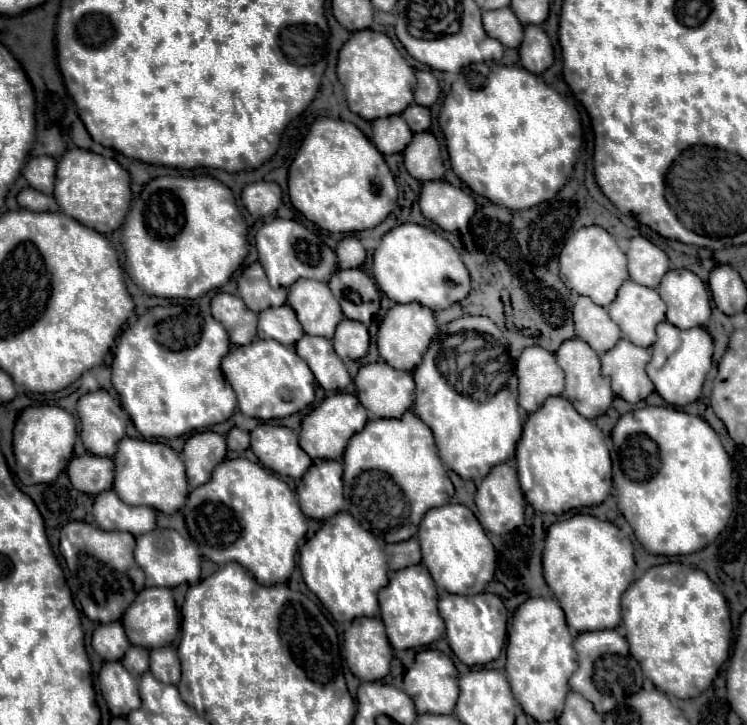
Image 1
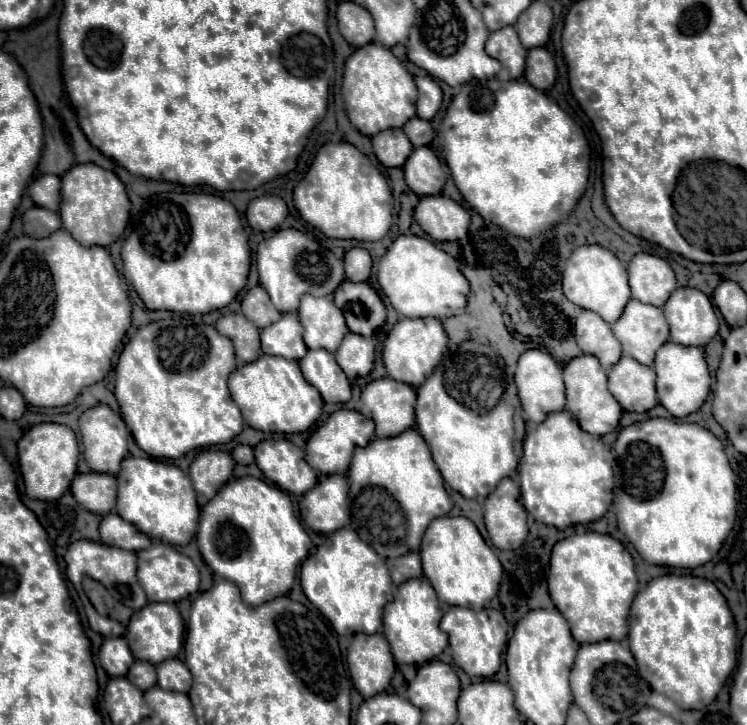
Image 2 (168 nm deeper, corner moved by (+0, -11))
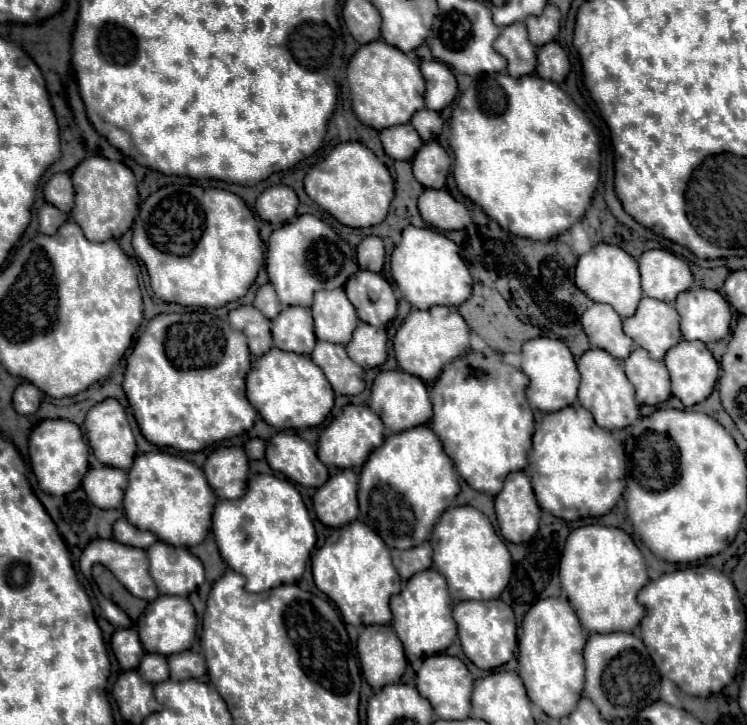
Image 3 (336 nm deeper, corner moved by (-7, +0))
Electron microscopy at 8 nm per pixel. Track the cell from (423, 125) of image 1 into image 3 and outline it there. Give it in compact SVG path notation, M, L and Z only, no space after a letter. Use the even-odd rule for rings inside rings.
M420 109L412 115L410 123L414 125L414 129L420 133L422 141L432 141L440 135L442 131L442 119L436 111L430 111L430 109Z

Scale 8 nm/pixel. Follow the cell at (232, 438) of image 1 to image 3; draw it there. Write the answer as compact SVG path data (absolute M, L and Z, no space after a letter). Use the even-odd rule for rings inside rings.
M254 437L254 439L250 439L250 441L244 445L244 451L246 451L246 455L248 455L250 459L262 459L262 457L264 457L264 441L258 439L258 437Z

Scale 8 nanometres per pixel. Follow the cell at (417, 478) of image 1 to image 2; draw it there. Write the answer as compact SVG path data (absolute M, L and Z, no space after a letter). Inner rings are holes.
M413 428L401 436L389 440L375 438L367 448L357 448L349 468L349 488L353 528L383 558L419 550L427 524L453 508L429 448Z

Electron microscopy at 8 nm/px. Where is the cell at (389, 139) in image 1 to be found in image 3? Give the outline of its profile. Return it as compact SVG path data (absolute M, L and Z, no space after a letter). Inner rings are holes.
M410 123L382 129L380 131L380 141L382 141L384 151L386 151L388 157L404 159L404 161L410 161L422 145L420 135L416 133L416 129L412 129Z

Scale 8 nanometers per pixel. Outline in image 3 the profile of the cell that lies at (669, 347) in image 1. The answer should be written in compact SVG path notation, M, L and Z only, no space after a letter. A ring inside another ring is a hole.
M680 341L668 349L664 363L670 371L672 395L686 407L704 401L718 379L718 363L702 341Z

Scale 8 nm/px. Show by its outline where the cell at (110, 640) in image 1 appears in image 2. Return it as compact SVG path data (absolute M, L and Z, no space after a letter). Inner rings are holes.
M105 638L99 650L99 662L109 676L125 676L135 658L129 652L125 638Z

